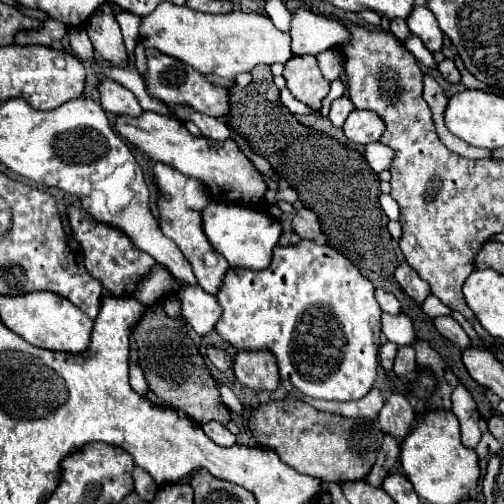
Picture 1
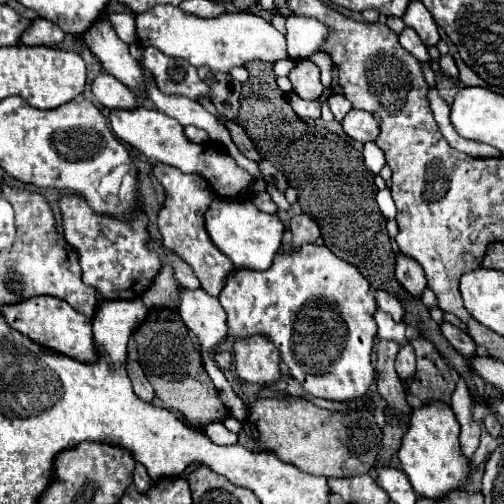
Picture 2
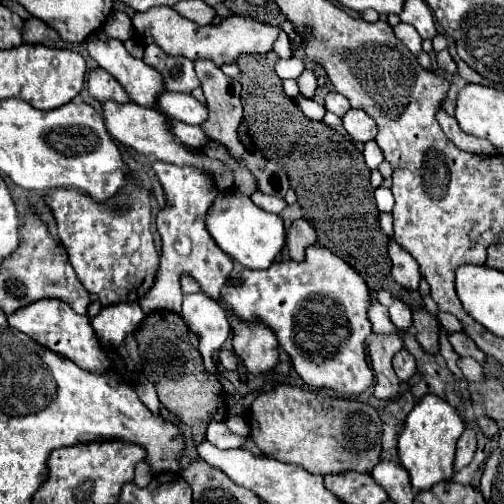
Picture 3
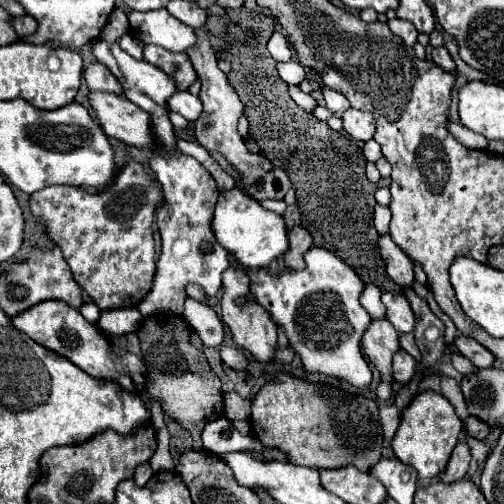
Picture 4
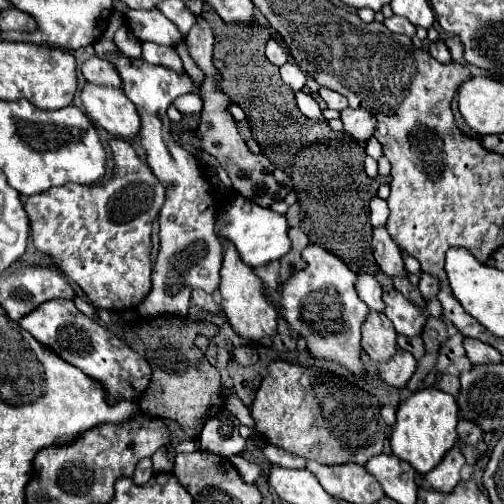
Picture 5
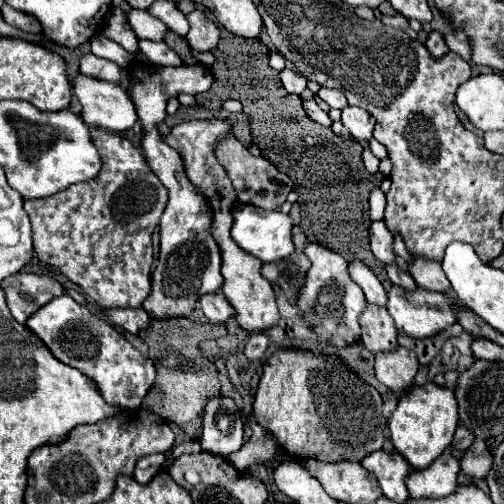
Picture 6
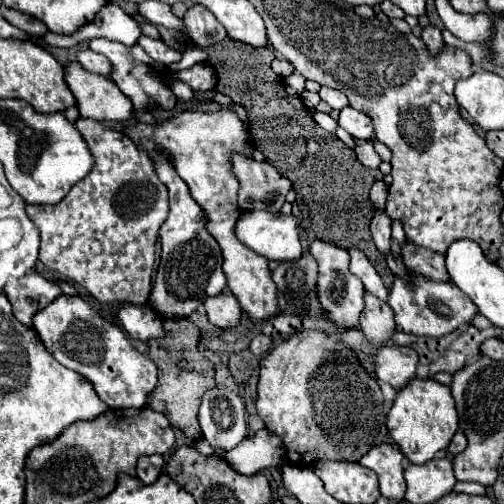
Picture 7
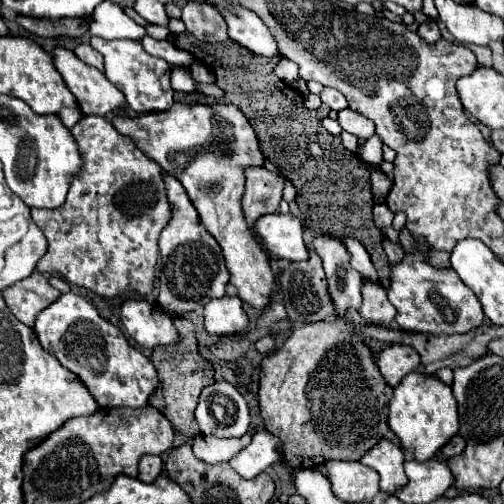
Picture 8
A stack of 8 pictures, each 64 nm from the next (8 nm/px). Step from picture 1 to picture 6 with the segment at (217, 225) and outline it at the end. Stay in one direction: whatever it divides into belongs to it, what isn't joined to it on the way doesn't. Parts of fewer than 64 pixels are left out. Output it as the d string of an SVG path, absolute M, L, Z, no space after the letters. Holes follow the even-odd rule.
M236 204L232 210L232 230L230 236L234 238L234 242L250 256L258 258L260 262L278 262L284 256L290 256L294 252L294 244L292 244L292 218L288 214L282 214L278 210L260 210L252 204Z

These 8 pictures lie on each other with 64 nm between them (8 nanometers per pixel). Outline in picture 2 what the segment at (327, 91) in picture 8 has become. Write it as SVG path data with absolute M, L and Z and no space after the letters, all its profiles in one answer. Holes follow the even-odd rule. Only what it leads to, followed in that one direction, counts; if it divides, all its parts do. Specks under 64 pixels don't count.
M334 94L334 96L330 96L328 102L330 102L330 110L332 110L336 122L342 122L342 118L348 114L348 110L352 110L352 104L346 100L344 94Z

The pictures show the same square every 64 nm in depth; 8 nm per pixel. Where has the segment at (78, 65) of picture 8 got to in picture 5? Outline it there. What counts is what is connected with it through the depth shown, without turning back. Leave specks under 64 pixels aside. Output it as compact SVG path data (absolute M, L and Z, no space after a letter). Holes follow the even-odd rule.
M86 84L80 96L84 102L84 112L108 134L130 140L140 136L140 114L122 90Z

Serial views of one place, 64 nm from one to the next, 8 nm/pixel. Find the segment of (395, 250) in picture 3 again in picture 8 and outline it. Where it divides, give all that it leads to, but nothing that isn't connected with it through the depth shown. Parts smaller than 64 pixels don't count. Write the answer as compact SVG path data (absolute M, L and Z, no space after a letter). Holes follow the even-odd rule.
M376 204L374 206L374 224L382 234L382 240L386 238L386 228L392 224L392 218L394 218L394 214L388 210L386 204Z

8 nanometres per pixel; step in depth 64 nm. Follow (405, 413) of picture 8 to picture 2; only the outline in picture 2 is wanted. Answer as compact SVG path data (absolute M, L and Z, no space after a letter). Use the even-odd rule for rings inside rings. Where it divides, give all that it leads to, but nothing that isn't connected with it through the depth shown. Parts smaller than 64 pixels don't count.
M432 402L428 406L416 408L410 416L408 432L402 438L398 458L404 474L408 476L414 492L420 498L444 500L452 490L464 490L470 484L470 464L472 460L460 450L460 424L450 406L442 402Z

